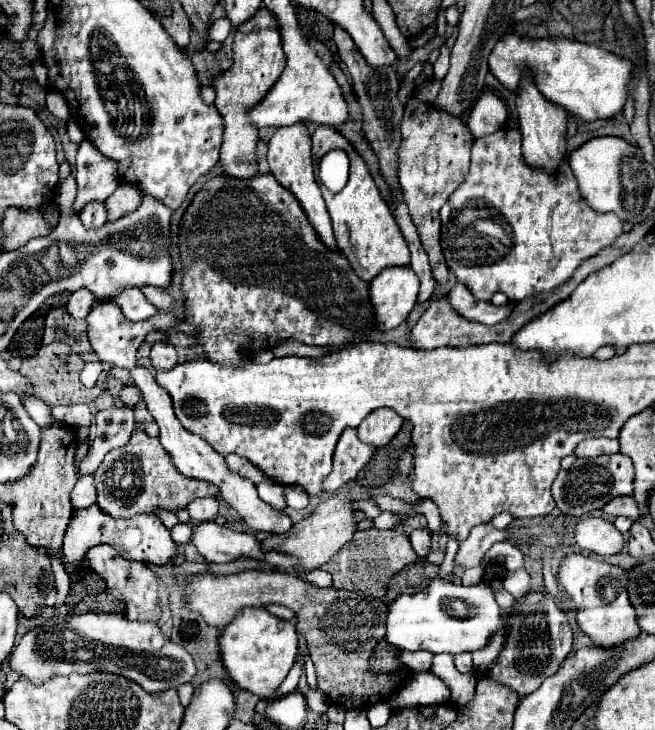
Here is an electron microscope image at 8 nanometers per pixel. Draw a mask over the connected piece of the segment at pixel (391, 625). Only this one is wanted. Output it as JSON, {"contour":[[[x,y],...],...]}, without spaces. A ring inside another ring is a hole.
{"contour":[[[450,540],[446,558],[440,564],[438,576],[418,594],[408,596],[400,594],[396,600],[388,602],[388,614],[386,614],[386,642],[394,648],[402,650],[428,650],[432,654],[462,654],[462,652],[474,652],[490,640],[490,634],[494,634],[500,628],[500,614],[498,604],[492,596],[492,590],[486,584],[478,586],[456,586],[448,578],[452,572],[452,558],[458,552],[458,542]]]}

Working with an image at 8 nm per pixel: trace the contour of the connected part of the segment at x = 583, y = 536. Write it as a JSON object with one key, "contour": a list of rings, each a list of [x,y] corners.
{"contour":[[[584,518],[576,526],[576,542],[580,548],[600,556],[614,556],[626,546],[626,538],[604,518]]]}

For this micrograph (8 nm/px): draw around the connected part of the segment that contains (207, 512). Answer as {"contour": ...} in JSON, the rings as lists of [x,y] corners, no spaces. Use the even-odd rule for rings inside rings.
{"contour":[[[196,498],[194,502],[188,504],[188,512],[192,518],[190,522],[194,524],[210,522],[218,514],[218,498]]]}

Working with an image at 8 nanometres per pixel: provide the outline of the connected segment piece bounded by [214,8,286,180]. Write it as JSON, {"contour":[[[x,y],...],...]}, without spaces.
{"contour":[[[260,8],[254,18],[238,26],[238,32],[234,36],[234,66],[224,72],[222,76],[216,76],[214,88],[216,88],[216,102],[214,106],[224,118],[224,142],[220,148],[220,166],[224,176],[234,176],[240,180],[248,180],[258,176],[258,166],[252,166],[258,162],[256,156],[256,144],[258,144],[258,128],[250,124],[250,118],[246,118],[248,108],[254,108],[256,100],[262,100],[262,96],[276,84],[278,76],[282,74],[286,64],[286,56],[282,50],[282,38],[276,24],[274,14],[268,8]]]}

